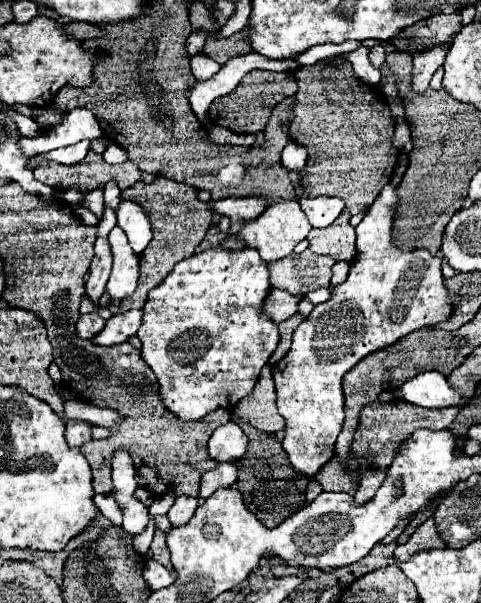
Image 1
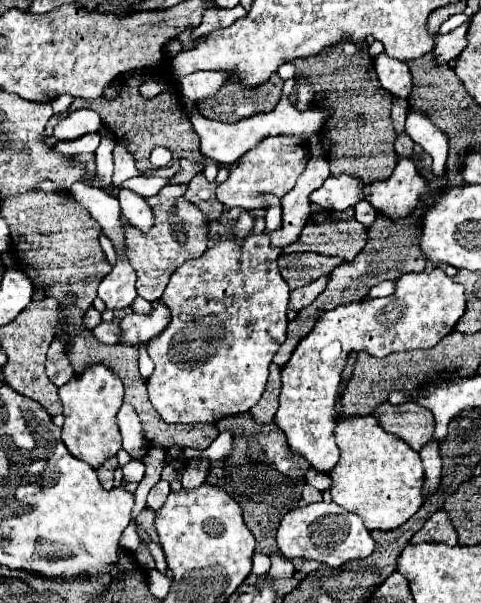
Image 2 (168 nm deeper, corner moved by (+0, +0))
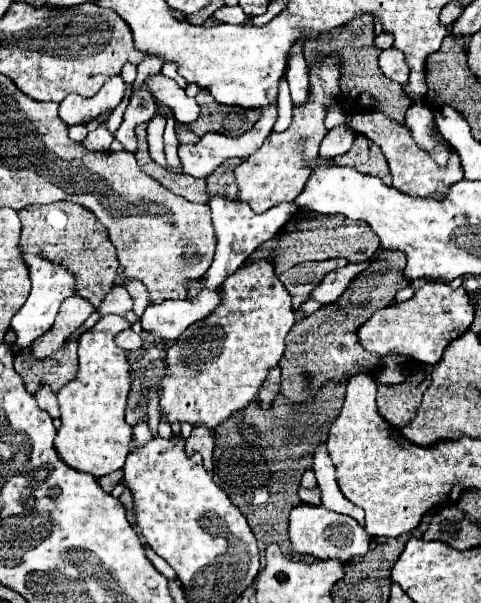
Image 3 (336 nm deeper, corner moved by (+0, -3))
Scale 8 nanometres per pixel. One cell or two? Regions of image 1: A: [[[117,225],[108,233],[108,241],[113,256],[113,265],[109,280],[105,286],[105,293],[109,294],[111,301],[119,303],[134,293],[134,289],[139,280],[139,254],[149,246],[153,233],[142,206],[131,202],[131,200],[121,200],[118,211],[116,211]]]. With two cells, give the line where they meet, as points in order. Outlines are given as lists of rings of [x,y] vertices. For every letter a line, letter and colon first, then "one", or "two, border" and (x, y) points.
A: two, border (117, 224), (125, 233), (131, 249), (138, 255)

